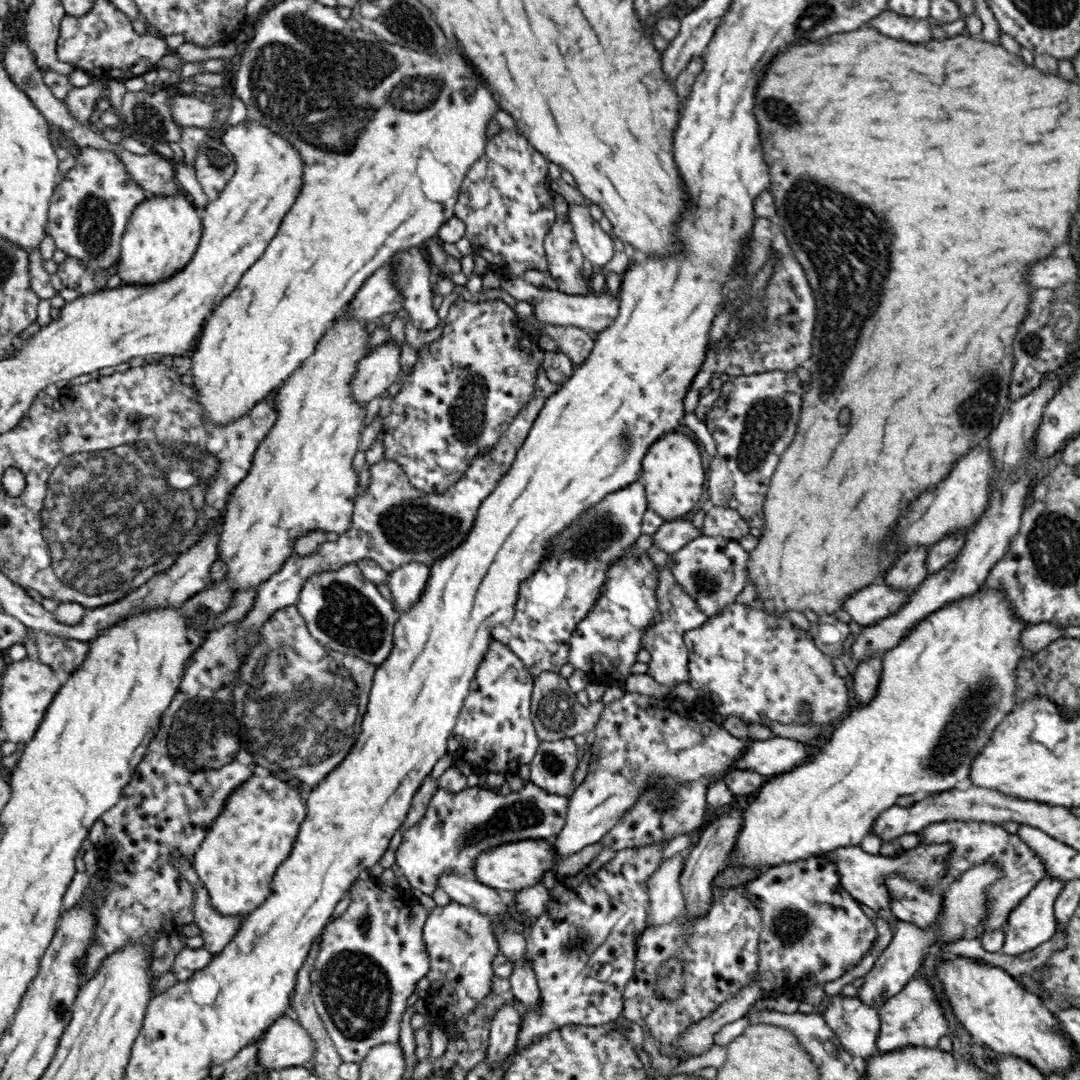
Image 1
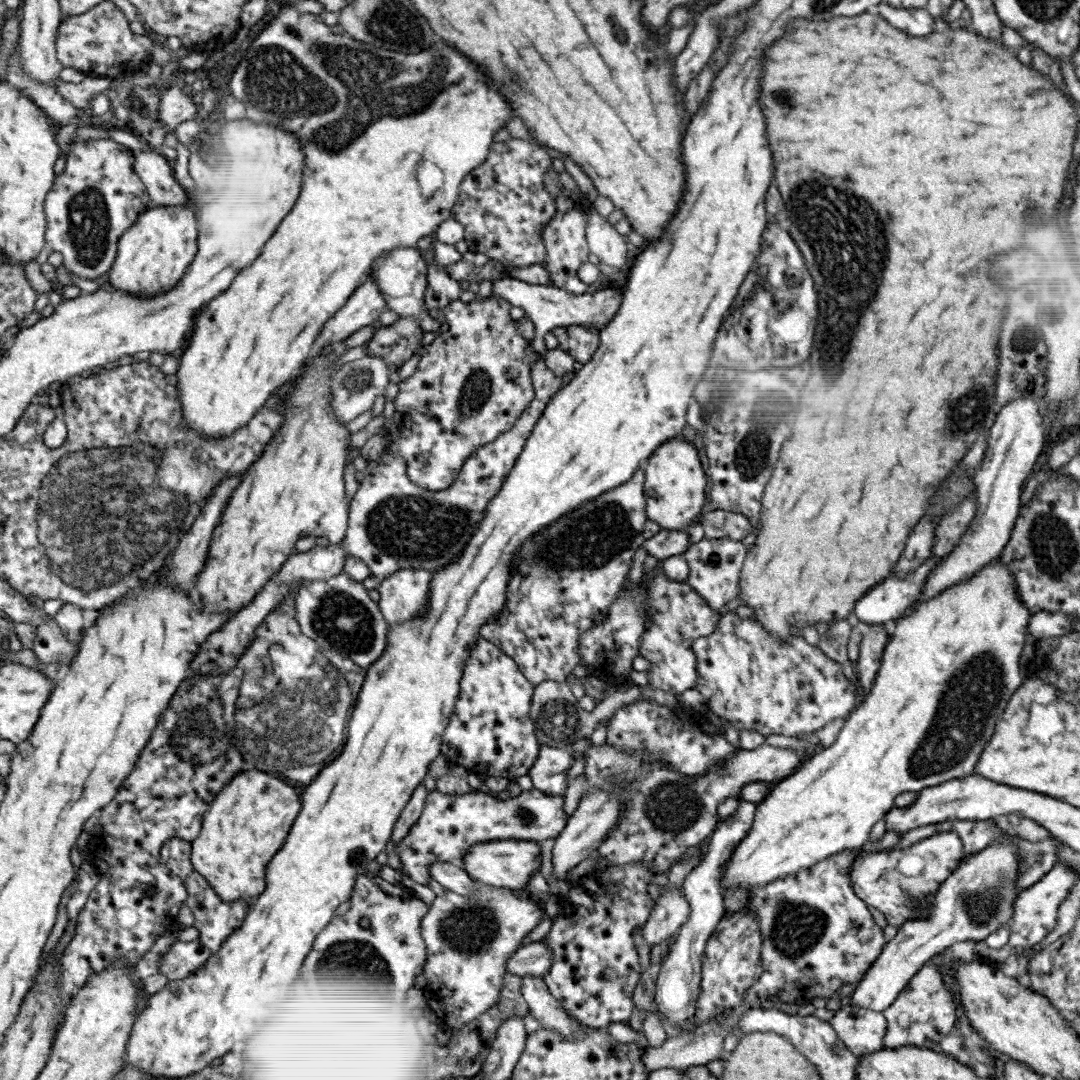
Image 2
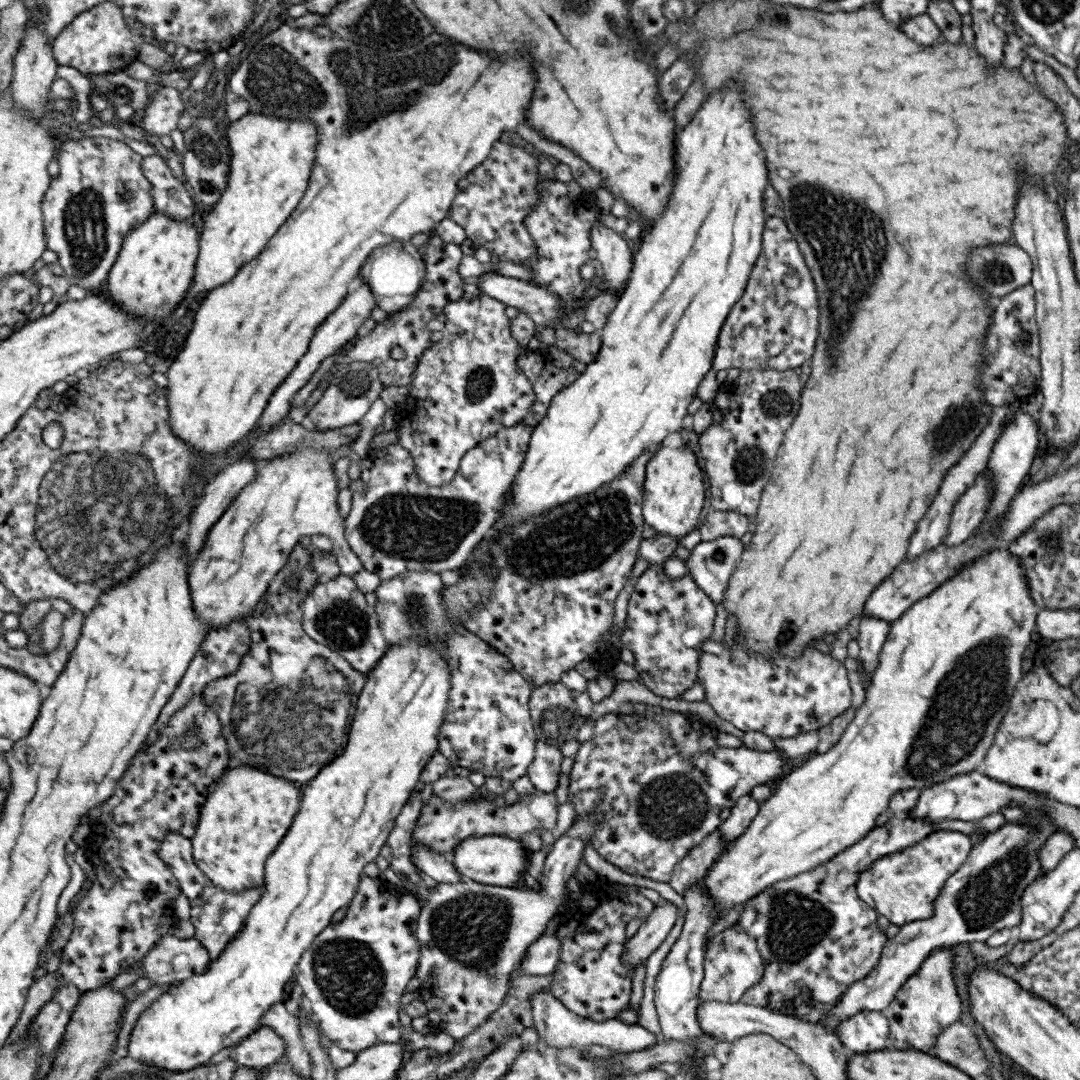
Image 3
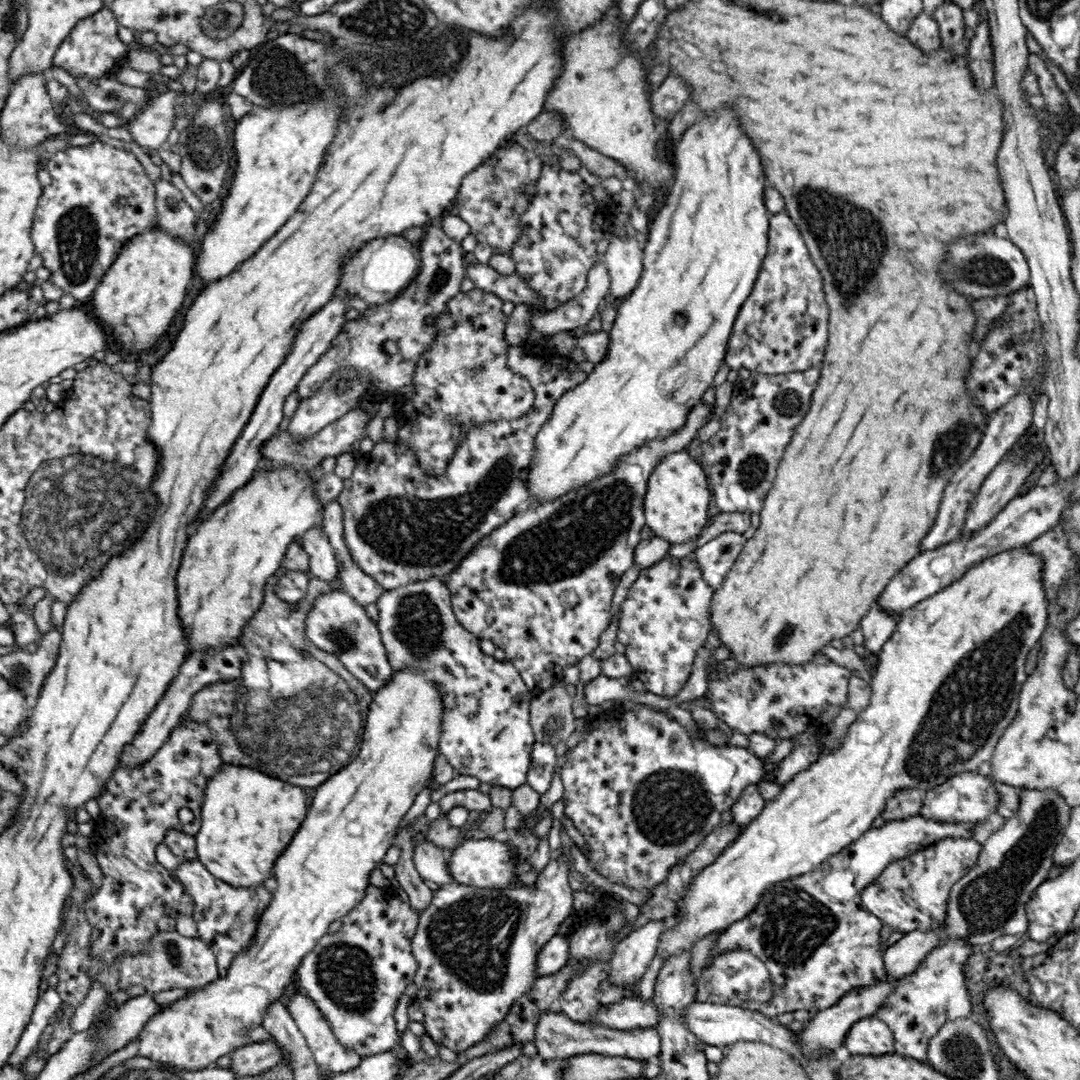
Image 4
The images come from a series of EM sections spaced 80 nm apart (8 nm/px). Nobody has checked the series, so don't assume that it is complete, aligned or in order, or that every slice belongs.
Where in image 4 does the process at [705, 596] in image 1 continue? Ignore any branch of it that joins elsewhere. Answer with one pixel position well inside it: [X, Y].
[715, 556]

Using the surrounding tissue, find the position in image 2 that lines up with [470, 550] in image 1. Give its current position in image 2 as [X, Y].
[466, 553]

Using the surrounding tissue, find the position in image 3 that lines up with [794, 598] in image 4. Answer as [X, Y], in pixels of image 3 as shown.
[792, 599]

